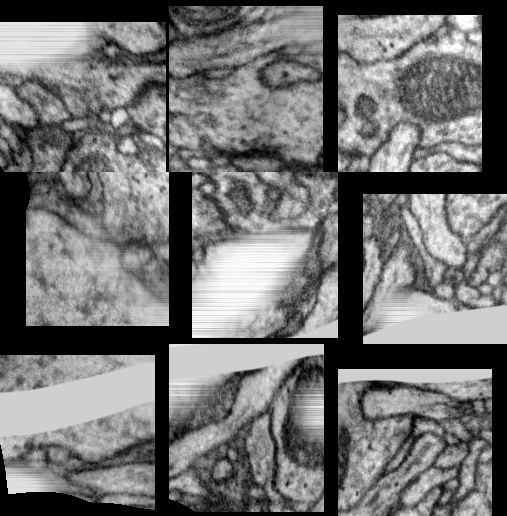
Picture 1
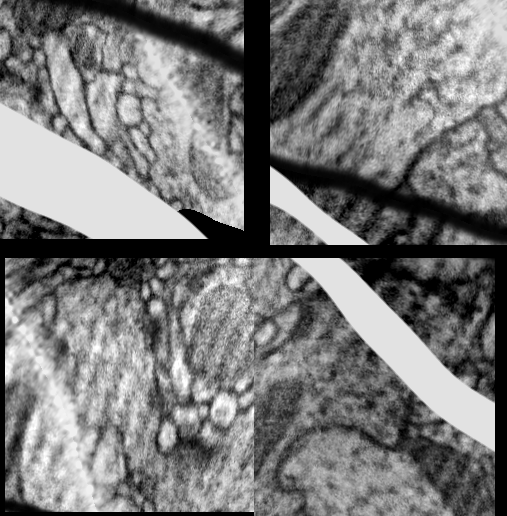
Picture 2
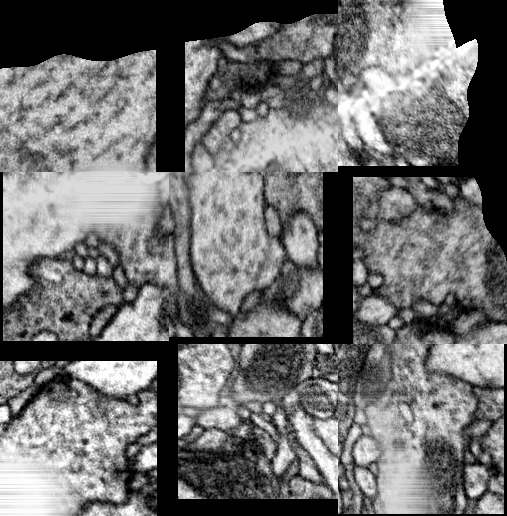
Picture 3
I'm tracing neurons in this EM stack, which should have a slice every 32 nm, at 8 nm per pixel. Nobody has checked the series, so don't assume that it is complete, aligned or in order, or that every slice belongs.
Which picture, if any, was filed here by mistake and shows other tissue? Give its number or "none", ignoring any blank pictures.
1

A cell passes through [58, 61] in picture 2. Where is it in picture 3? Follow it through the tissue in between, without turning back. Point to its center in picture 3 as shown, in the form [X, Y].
[336, 475]

